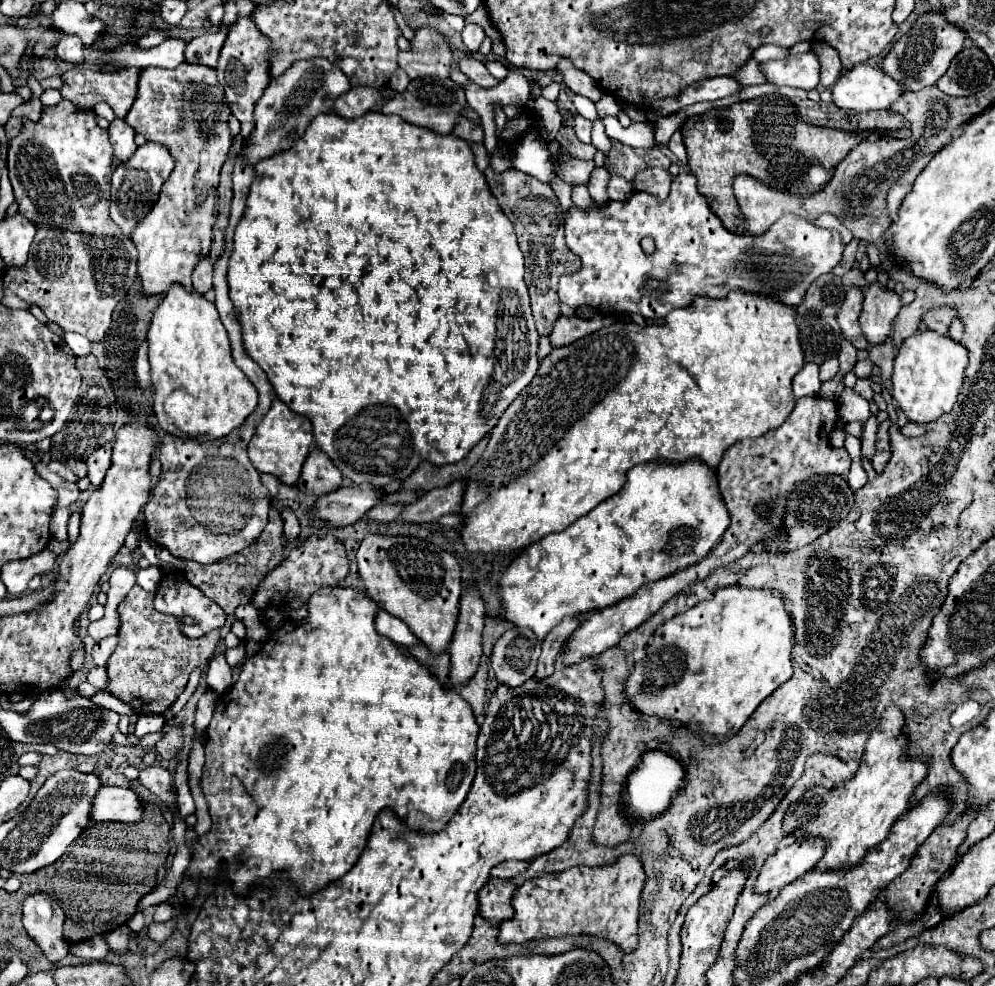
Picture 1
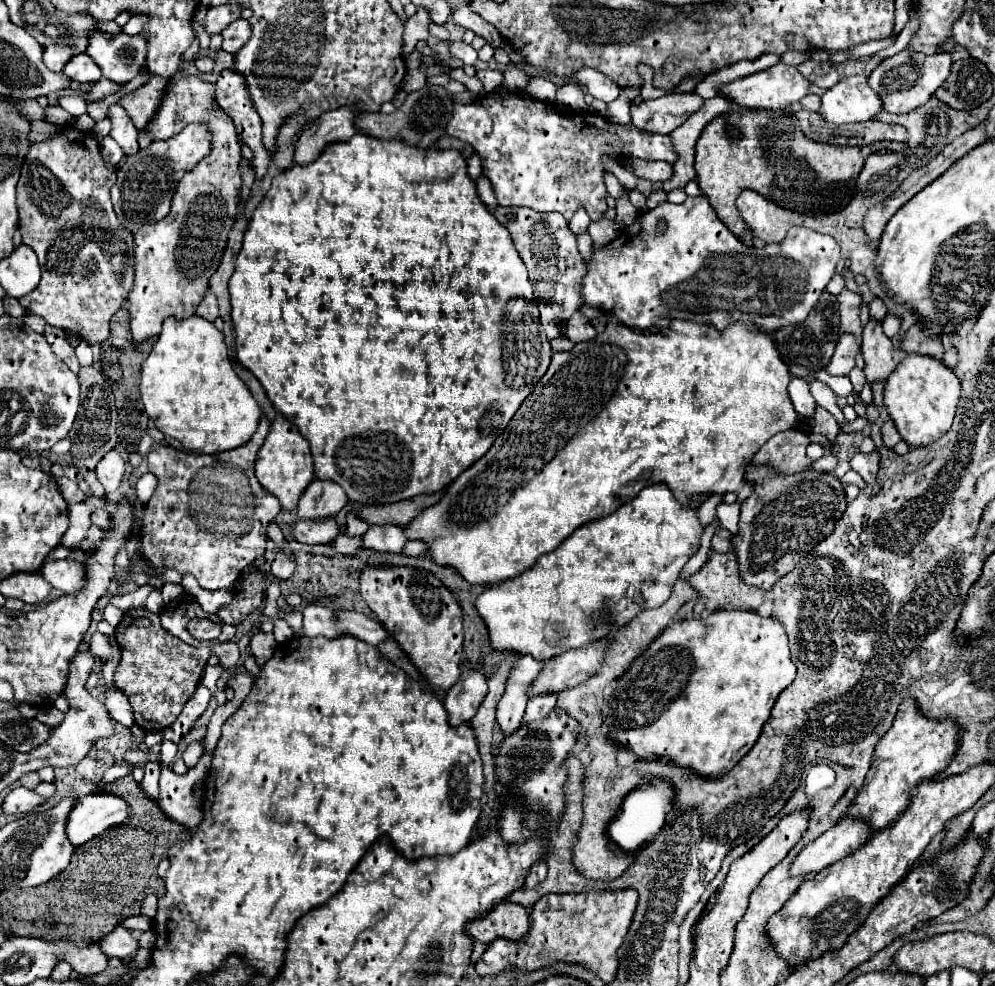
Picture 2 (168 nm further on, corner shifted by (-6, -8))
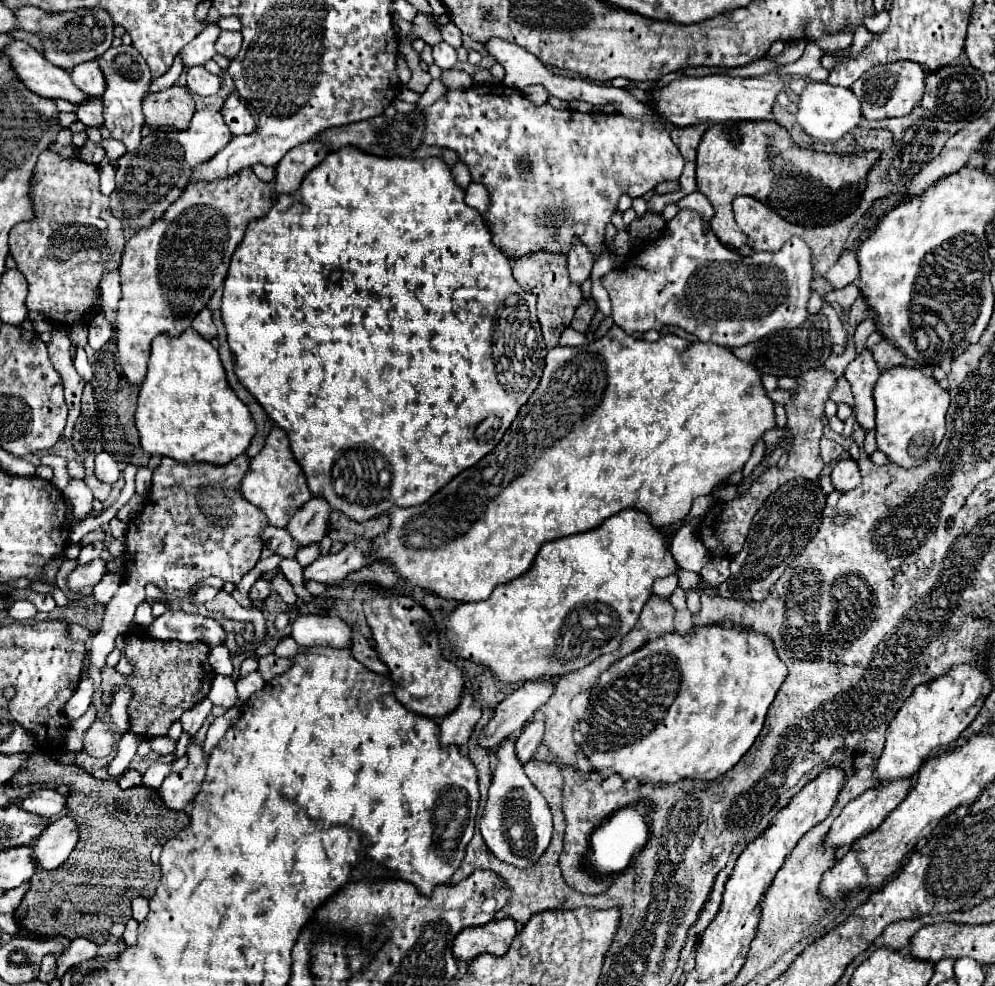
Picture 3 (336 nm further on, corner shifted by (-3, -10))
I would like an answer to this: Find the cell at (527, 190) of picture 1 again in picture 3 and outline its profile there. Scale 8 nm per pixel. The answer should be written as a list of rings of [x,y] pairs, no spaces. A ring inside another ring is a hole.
[[[532,254],[532,256],[526,256],[526,258],[512,260],[512,270],[514,270],[516,282],[524,290],[532,292],[538,298],[538,320],[540,320],[540,326],[542,326],[546,346],[548,348],[558,346],[560,334],[564,332],[564,328],[570,326],[570,322],[574,318],[574,310],[582,302],[580,286],[572,284],[570,278],[568,278],[566,258],[562,258],[560,254]]]

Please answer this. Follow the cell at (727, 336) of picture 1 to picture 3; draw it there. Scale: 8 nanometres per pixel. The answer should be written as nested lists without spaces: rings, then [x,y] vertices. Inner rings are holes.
[[[614,324],[606,332],[606,336],[586,346],[550,348],[546,354],[546,368],[542,374],[542,382],[538,384],[538,390],[534,390],[526,406],[522,406],[522,410],[518,412],[518,418],[514,420],[514,426],[506,430],[502,442],[492,450],[492,454],[484,456],[476,466],[458,474],[452,482],[448,482],[442,490],[438,490],[428,502],[420,506],[412,506],[412,508],[392,506],[388,510],[390,528],[372,540],[366,552],[366,566],[372,566],[374,562],[388,562],[398,574],[398,582],[396,582],[398,590],[412,584],[426,592],[442,596],[446,600],[482,602],[492,594],[492,590],[498,584],[504,584],[522,576],[532,566],[532,560],[536,558],[540,546],[546,540],[588,532],[600,526],[602,520],[628,508],[636,508],[648,514],[650,522],[656,528],[684,520],[692,508],[694,498],[714,494],[714,490],[722,486],[736,470],[742,470],[746,460],[750,458],[754,442],[762,438],[762,434],[768,428],[774,428],[774,426],[776,426],[774,406],[762,388],[760,374],[754,370],[754,366],[746,366],[746,362],[738,362],[738,358],[734,358],[734,354],[730,354],[728,348],[722,348],[714,342],[688,342],[674,334],[666,334],[658,342],[646,342],[642,338],[628,336],[620,326]]]

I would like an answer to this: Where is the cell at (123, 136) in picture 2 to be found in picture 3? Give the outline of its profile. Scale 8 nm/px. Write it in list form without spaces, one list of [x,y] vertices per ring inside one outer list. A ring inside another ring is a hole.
[[[118,46],[106,50],[102,58],[98,58],[98,64],[106,78],[106,92],[102,96],[104,102],[104,126],[112,132],[112,138],[126,144],[128,150],[136,150],[142,140],[142,128],[144,128],[144,114],[142,114],[142,100],[148,94],[148,88],[152,84],[152,74],[146,66],[146,62],[140,58],[138,50],[132,46]]]

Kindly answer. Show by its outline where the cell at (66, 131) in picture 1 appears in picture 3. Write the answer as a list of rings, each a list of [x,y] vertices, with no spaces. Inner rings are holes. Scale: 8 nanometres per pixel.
[[[44,150],[34,174],[34,220],[10,230],[10,254],[28,280],[28,310],[42,312],[60,326],[70,326],[92,308],[100,276],[118,270],[124,252],[122,222],[112,216],[98,184],[96,166]]]

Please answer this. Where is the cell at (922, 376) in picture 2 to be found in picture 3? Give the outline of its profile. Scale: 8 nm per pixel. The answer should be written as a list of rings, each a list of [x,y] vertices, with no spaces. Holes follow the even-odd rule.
[[[890,368],[880,374],[874,386],[876,402],[876,444],[878,450],[888,456],[890,462],[902,468],[914,468],[924,464],[924,460],[934,452],[946,434],[946,410],[950,396],[940,384],[924,376],[918,368]]]

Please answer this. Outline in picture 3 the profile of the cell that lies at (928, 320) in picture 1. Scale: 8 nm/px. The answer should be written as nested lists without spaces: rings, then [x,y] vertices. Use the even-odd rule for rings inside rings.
[[[884,340],[872,348],[872,354],[874,354],[874,360],[876,360],[880,370],[904,366],[908,362],[908,358],[904,358],[904,354],[900,354],[900,350],[890,348],[890,342],[884,342]]]

